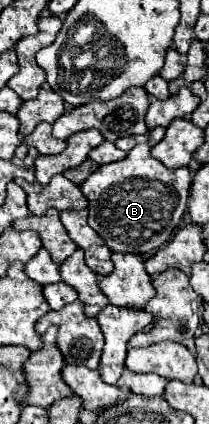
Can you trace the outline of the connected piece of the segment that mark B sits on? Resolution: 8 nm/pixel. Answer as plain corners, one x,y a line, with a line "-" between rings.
136,145
126,159
102,165
82,185
88,199
88,225
114,253
154,255
174,235
188,201
192,175
186,167
166,169
150,155
148,145

